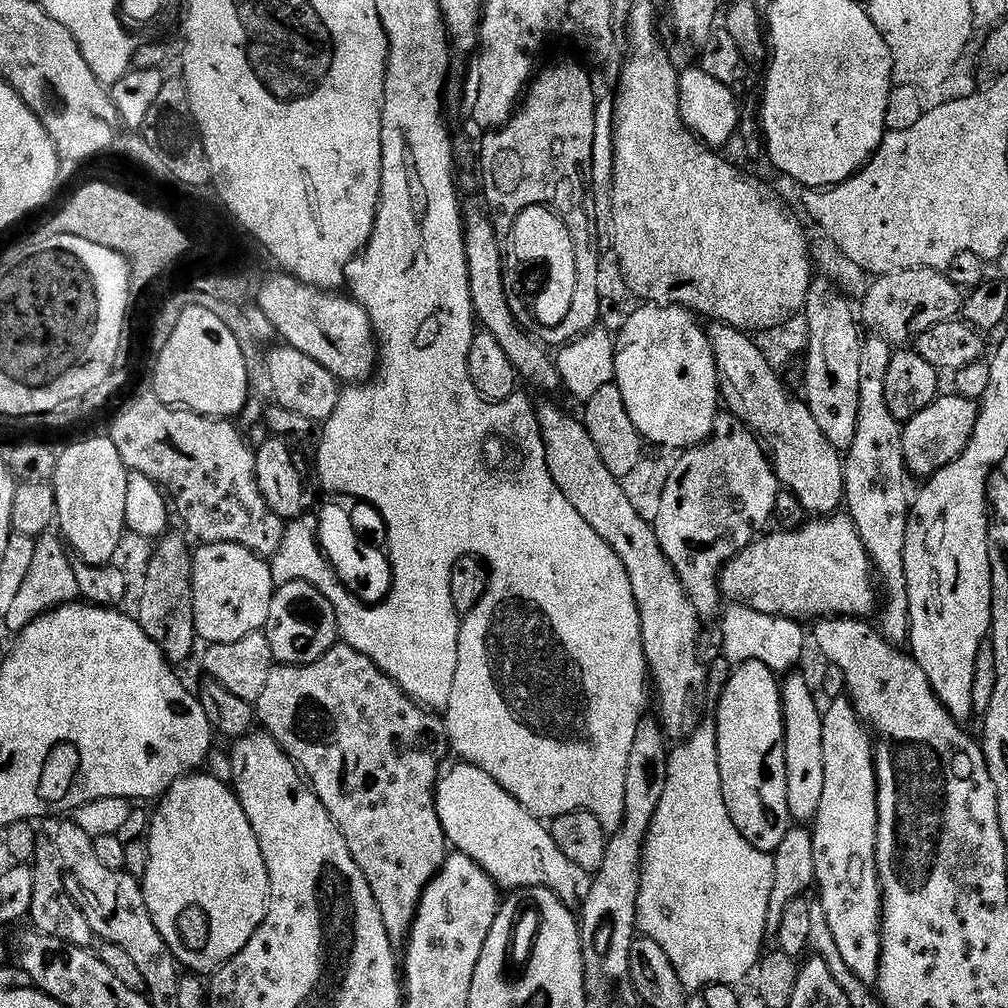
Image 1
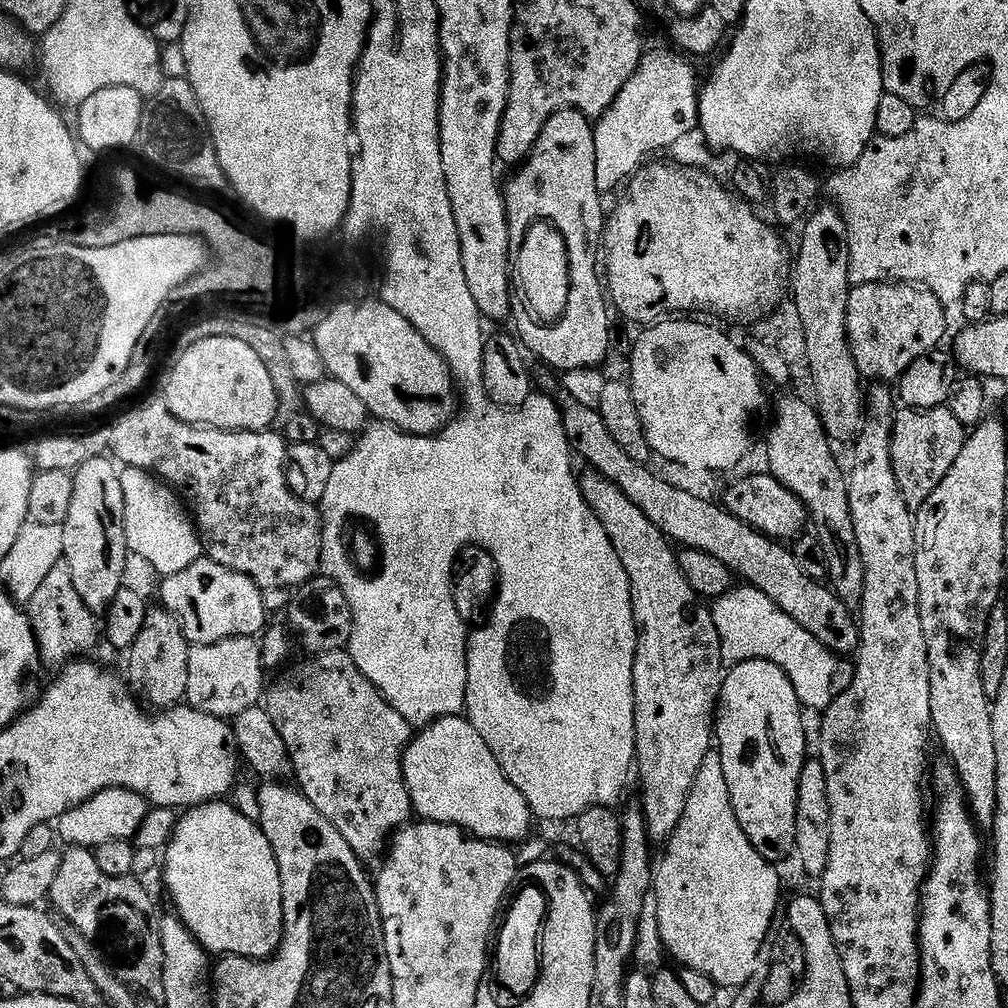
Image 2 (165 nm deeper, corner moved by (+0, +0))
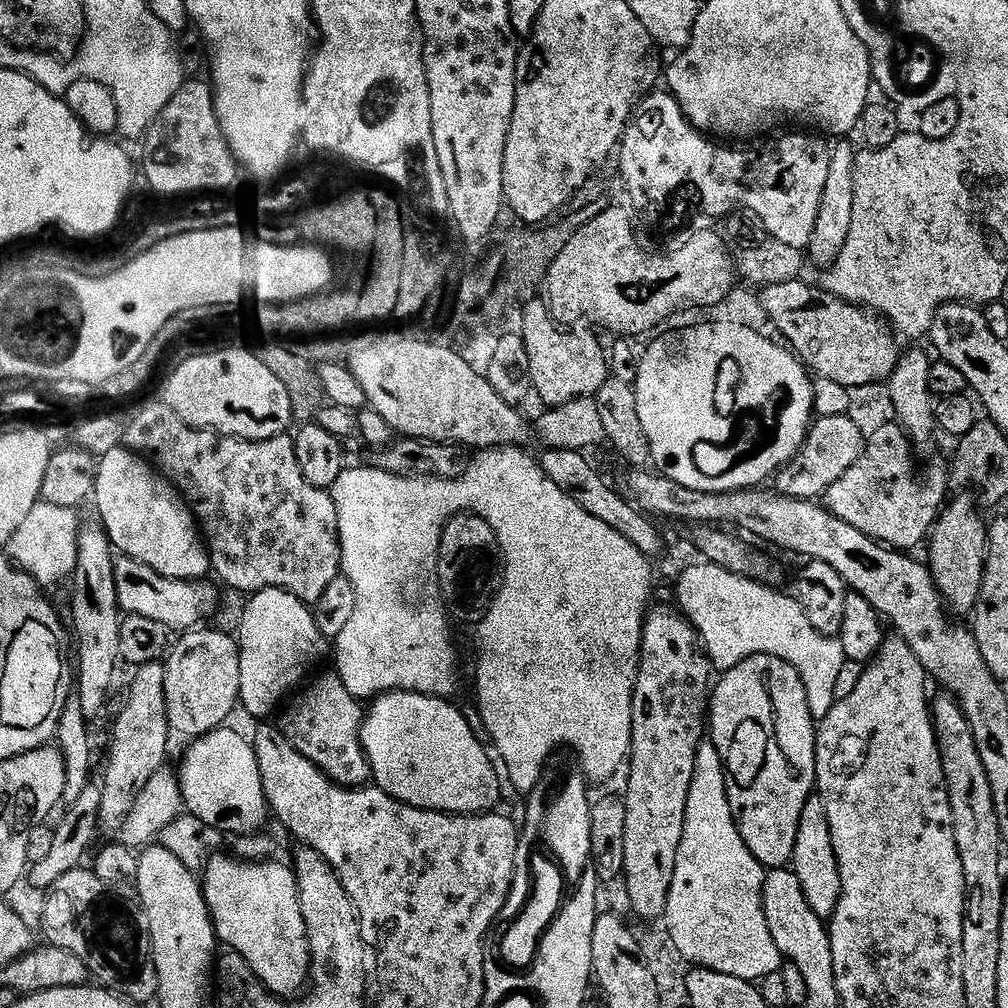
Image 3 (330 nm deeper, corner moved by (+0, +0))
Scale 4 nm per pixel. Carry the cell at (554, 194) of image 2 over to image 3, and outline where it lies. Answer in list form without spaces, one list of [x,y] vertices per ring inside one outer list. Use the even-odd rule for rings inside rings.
[[[555,323],[550,328],[528,328],[526,350],[530,354],[530,378],[533,393],[549,409],[560,408],[575,400],[595,397],[596,391],[610,379],[610,356],[602,343],[601,337],[595,336],[589,330],[565,330]]]

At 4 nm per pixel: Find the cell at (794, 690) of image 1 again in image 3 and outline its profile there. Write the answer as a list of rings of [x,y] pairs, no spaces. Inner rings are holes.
[[[818,794],[809,798],[802,810],[802,818],[798,818],[798,838],[794,838],[790,867],[798,882],[802,882],[802,894],[806,894],[810,910],[814,910],[814,914],[818,914],[821,920],[831,921],[842,894],[842,878],[836,869],[834,842],[830,838],[830,818],[826,818],[826,802],[822,802]]]

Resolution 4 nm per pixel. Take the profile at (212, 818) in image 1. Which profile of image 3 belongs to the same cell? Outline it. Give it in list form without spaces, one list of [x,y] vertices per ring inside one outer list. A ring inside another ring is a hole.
[[[224,855],[213,856],[202,873],[204,901],[212,915],[216,939],[221,945],[229,944],[229,949],[247,962],[272,995],[295,997],[309,983],[312,970],[295,871],[277,862],[253,862]]]

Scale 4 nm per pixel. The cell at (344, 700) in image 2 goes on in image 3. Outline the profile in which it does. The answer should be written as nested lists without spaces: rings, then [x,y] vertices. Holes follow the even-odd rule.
[[[329,674],[321,680],[314,681],[288,709],[286,708],[283,709],[284,717],[278,720],[278,727],[290,742],[290,746],[298,750],[298,754],[310,758],[314,766],[318,766],[335,784],[340,784],[344,788],[359,788],[369,783],[372,771],[368,765],[368,756],[360,744],[360,727],[364,725],[366,712],[361,701],[356,700],[354,694],[346,690],[346,686],[342,686],[339,676]]]

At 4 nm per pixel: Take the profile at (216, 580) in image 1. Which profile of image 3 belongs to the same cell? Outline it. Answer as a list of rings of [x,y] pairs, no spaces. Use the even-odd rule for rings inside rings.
[[[125,555],[115,561],[113,572],[121,613],[150,618],[169,630],[192,630],[217,611],[216,588],[204,580],[171,580]]]

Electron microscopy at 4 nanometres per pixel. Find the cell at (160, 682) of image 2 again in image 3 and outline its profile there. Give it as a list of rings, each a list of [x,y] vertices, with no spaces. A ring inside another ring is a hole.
[[[163,663],[142,664],[135,669],[136,677],[132,680],[132,685],[128,688],[128,705],[120,712],[120,717],[116,720],[116,725],[112,728],[112,738],[106,744],[108,750],[108,765],[104,768],[104,784],[100,788],[100,823],[106,829],[119,829],[120,823],[126,814],[134,806],[138,794],[154,778],[156,771],[165,767],[168,756],[168,715],[166,714],[166,674]]]

